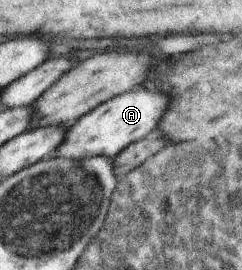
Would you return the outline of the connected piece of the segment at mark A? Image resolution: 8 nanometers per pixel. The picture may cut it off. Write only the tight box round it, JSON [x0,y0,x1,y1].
[52,87,169,160]

